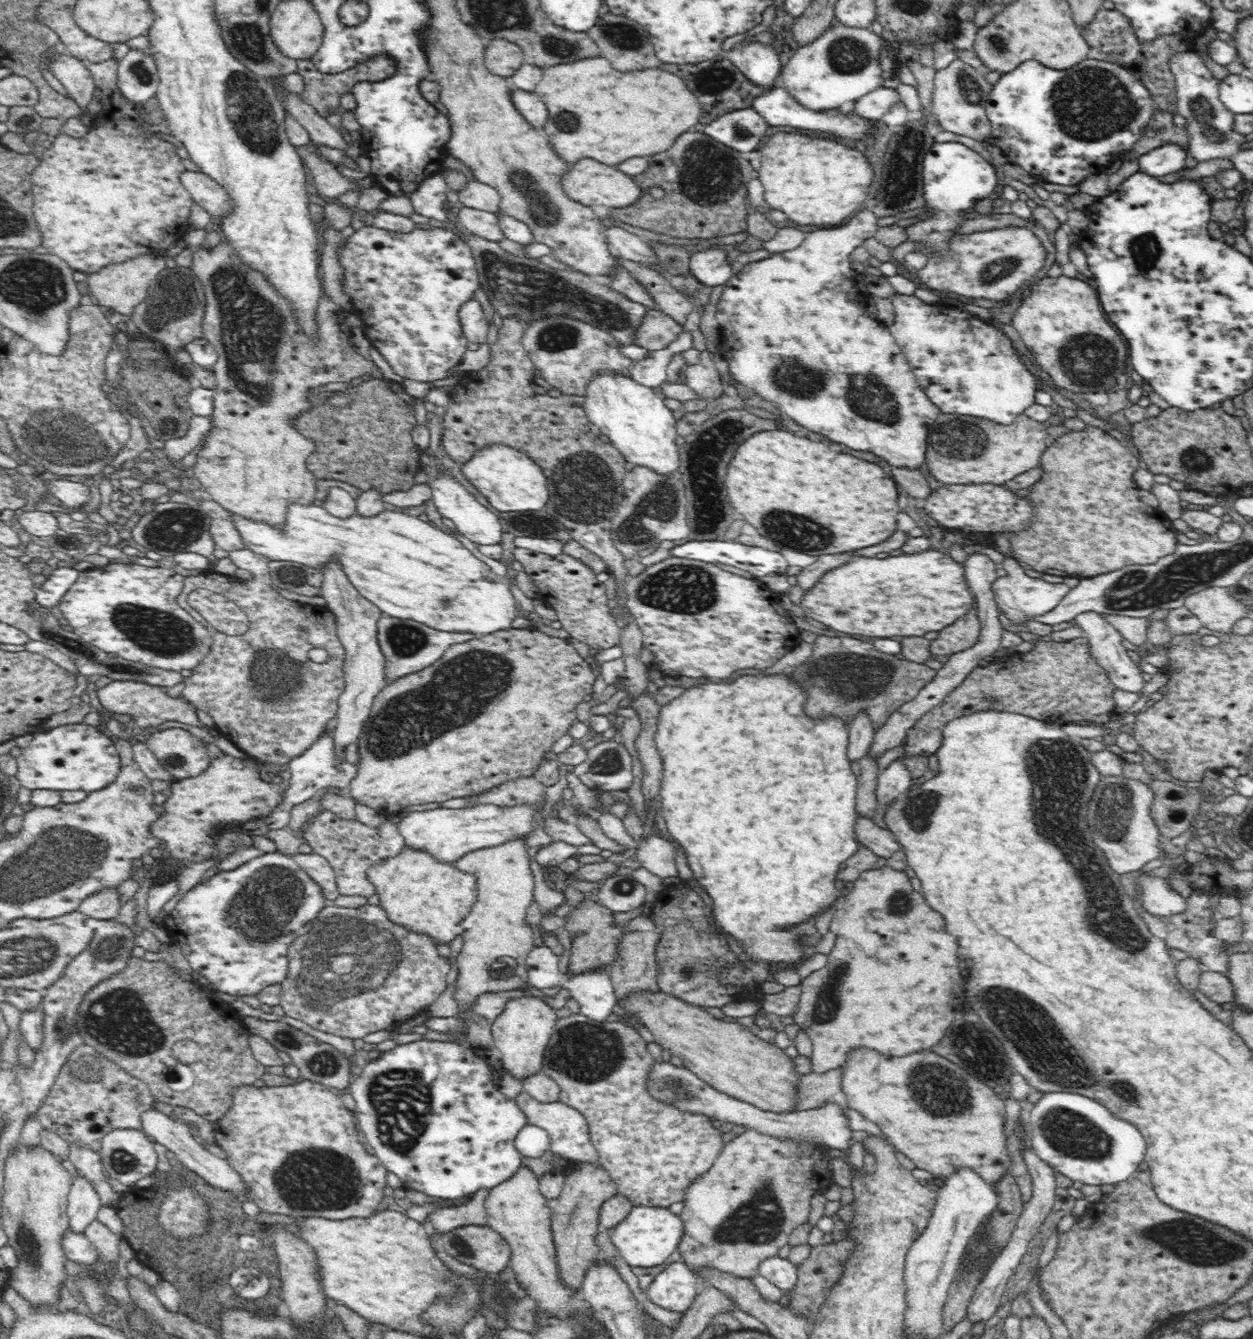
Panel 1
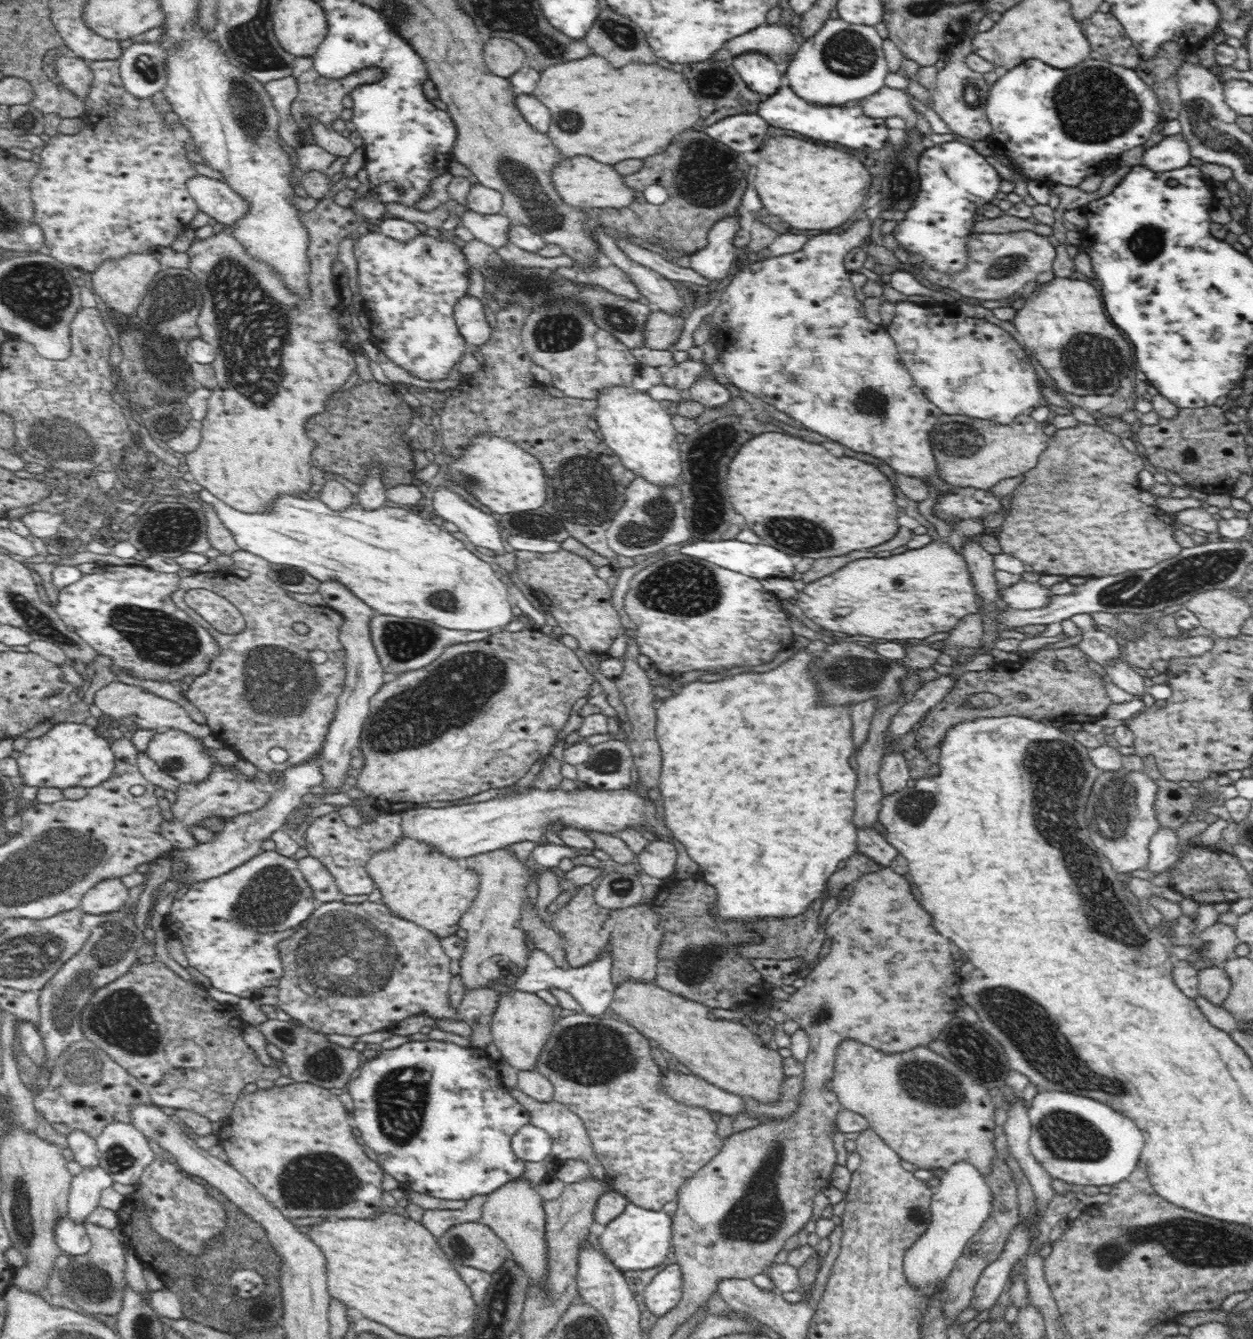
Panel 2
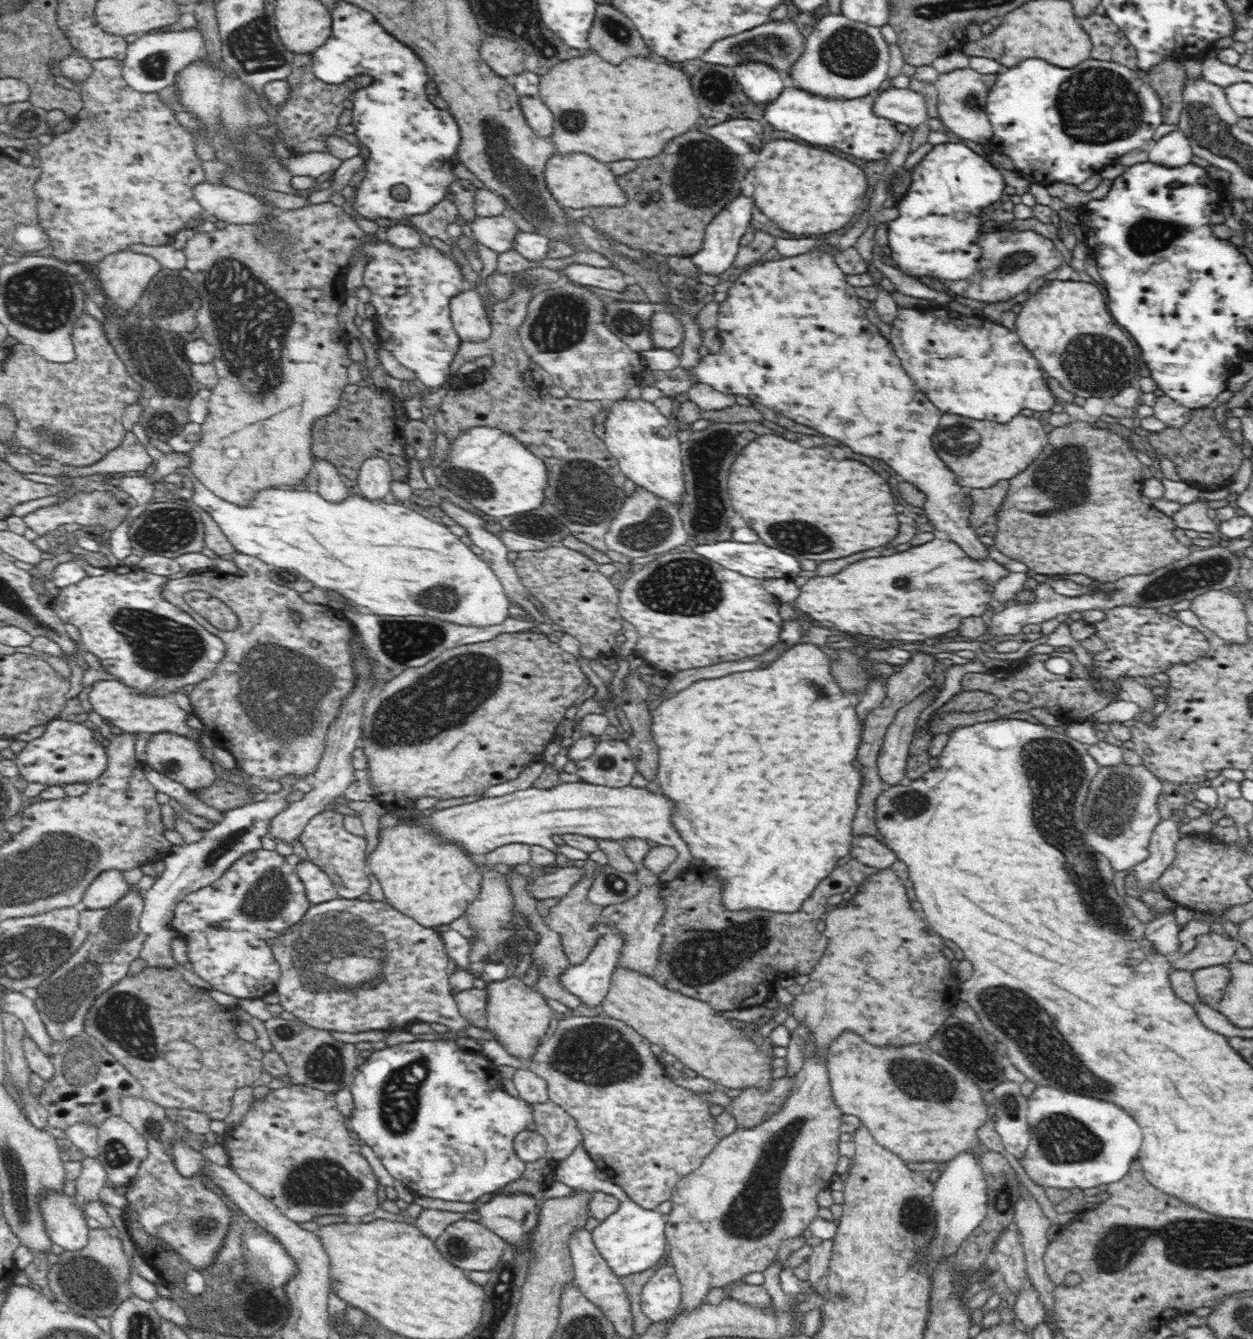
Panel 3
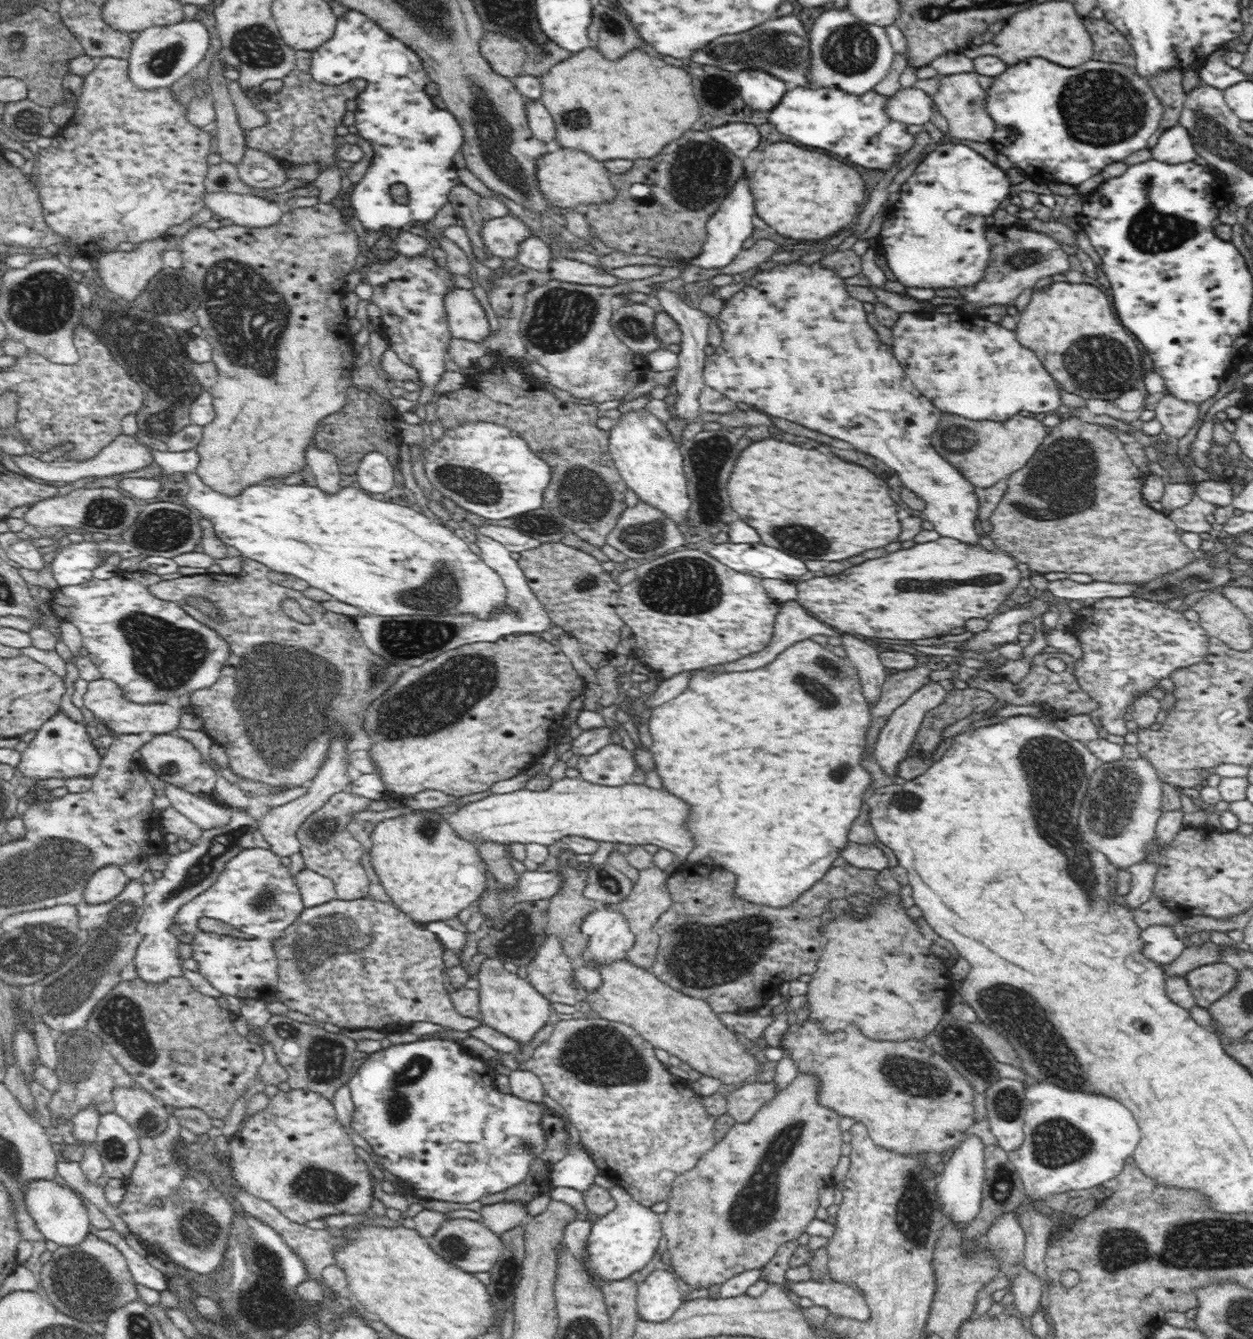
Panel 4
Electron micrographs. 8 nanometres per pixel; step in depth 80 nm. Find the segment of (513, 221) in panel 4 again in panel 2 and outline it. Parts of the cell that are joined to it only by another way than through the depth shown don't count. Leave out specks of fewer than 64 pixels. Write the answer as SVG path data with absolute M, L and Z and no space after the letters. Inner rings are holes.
M468 209L460 224L474 235L474 239L498 250L510 242L508 230L511 222L512 220L501 213L482 215Z

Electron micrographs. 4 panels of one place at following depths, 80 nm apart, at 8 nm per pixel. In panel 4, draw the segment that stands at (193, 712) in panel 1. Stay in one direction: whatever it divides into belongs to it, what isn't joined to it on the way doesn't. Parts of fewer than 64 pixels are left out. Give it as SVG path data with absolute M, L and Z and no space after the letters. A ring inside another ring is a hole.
M104 678L89 683L88 691L84 694L84 706L92 711L96 721L102 720L109 729L120 735L138 735L143 732L152 734L175 734L180 727L182 708L172 708L168 704L137 704L123 696L118 684Z

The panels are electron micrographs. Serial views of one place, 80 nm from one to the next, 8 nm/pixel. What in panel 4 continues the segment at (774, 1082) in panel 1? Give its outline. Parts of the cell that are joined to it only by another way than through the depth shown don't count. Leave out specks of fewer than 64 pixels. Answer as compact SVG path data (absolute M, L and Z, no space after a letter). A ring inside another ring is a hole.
M627 959L612 962L612 964L598 964L602 973L600 988L587 991L584 998L604 1020L621 1022L631 1026L636 1032L644 1037L655 1048L662 1048L670 1055L677 1056L689 1064L694 1070L704 1076L712 1076L720 1083L738 1085L750 1076L755 1077L760 1070L760 1062L748 1050L744 1043L738 1041L736 1033L720 1021L720 1017L712 1011L712 1007L705 1000L685 995L672 987L664 984L652 973L632 964Z

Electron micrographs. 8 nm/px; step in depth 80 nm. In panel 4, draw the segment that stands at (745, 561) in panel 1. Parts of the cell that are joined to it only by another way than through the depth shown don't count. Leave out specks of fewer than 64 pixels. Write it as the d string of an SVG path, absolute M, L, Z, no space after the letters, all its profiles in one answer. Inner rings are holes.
M729 540L722 542L724 544L716 544L707 553L736 572L792 583L797 582L808 571L803 560L788 556L782 550L762 546L760 543L736 544Z

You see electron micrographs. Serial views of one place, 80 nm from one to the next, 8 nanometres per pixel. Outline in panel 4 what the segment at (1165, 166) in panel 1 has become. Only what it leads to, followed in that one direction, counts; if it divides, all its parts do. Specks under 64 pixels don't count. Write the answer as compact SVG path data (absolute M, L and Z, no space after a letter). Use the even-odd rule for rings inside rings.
M1180 124L1165 129L1151 154L1154 160L1170 165L1194 161L1197 155L1189 130Z

